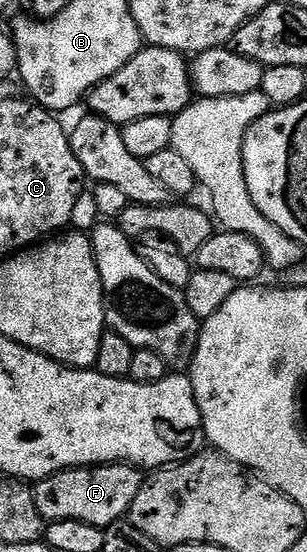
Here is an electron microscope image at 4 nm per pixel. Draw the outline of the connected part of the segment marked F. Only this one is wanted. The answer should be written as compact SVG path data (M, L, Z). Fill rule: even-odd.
M111 463L99 467L72 467L46 479L36 480L33 487L35 505L47 521L83 521L102 529L120 523L128 516L139 493L143 475L128 463Z

